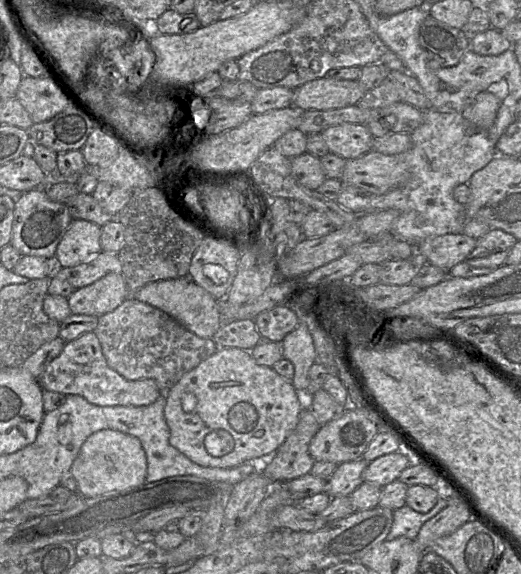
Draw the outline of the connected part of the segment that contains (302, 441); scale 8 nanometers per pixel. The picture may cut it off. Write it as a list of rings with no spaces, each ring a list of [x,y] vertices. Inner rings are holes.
[[[304,401],[296,427],[271,454],[271,462],[264,467],[263,474],[275,483],[282,483],[310,473],[315,460],[309,454],[309,444],[320,427]]]

